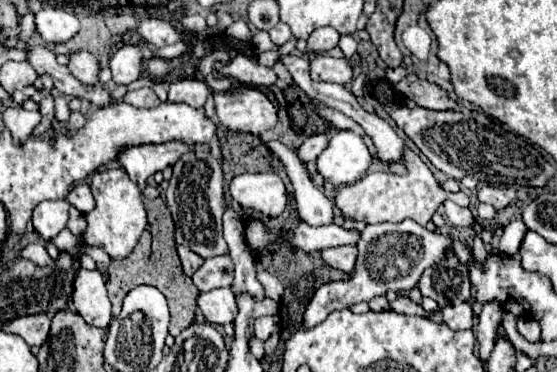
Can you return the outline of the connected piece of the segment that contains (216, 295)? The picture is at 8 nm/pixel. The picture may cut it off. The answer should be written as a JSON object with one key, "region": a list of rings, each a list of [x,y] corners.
{"region":[[[217,288],[217,290],[209,290],[205,294],[199,296],[197,300],[203,316],[207,318],[207,322],[223,326],[235,320],[237,316],[237,300],[231,288]]]}

